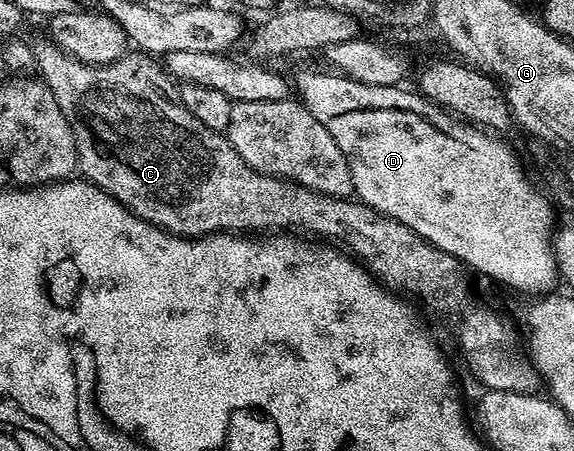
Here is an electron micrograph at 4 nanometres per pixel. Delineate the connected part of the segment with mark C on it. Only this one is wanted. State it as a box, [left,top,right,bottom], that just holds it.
[30,38,539,393]

